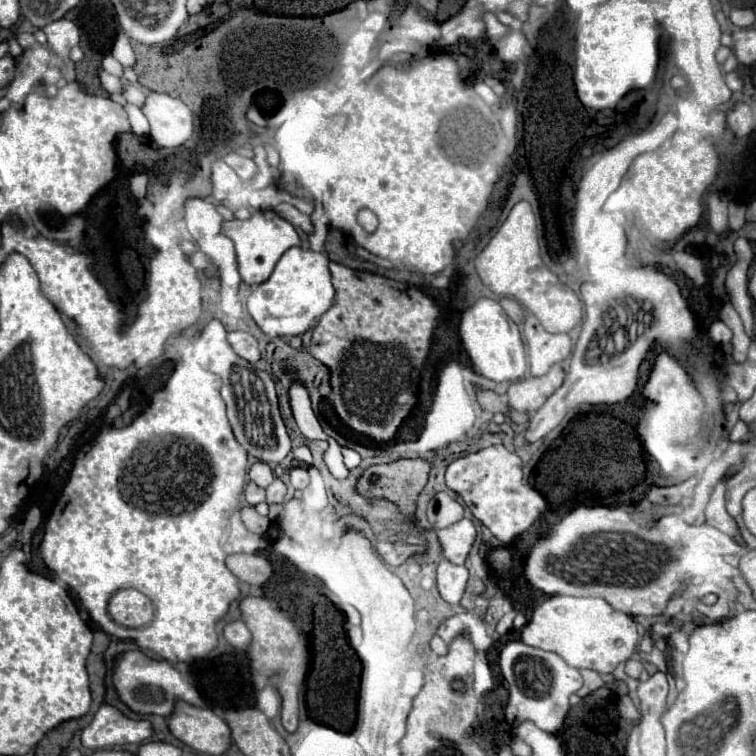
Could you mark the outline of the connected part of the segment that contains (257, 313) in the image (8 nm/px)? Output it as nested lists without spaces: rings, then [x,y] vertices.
[[[289,248],[279,258],[269,280],[255,286],[247,300],[247,308],[255,324],[271,338],[299,336],[311,328],[323,316],[323,312],[331,308],[331,300],[335,296],[327,264],[329,258],[325,252]]]

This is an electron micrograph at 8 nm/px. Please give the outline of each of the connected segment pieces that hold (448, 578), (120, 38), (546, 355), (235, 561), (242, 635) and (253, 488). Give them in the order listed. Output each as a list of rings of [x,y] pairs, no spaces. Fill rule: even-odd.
[[[443,560],[437,566],[437,588],[439,588],[441,598],[449,604],[459,604],[465,584],[467,584],[467,576],[469,572],[465,566],[455,566]]]
[[[123,30],[117,34],[117,38],[113,42],[111,56],[115,60],[119,60],[127,68],[131,68],[135,64],[135,54],[133,54],[133,48],[131,48],[131,40],[129,40],[129,36]]]
[[[531,314],[523,320],[523,340],[529,372],[533,376],[543,376],[551,364],[557,364],[571,354],[571,338],[567,334],[547,332]]]
[[[231,554],[225,560],[227,568],[239,578],[239,582],[261,586],[271,578],[271,564],[257,554]]]
[[[235,620],[235,622],[225,624],[223,636],[225,636],[225,640],[227,640],[233,648],[237,648],[237,650],[245,650],[245,646],[247,646],[249,640],[251,640],[251,632],[247,630],[247,626],[245,626],[241,620]]]
[[[247,482],[247,488],[245,488],[245,498],[251,506],[259,504],[265,500],[265,490],[261,486],[257,486],[255,482]]]

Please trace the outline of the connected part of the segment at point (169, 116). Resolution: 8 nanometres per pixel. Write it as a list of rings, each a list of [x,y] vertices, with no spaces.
[[[149,92],[141,110],[149,120],[151,138],[159,146],[177,148],[191,138],[193,112],[183,100],[161,92]]]

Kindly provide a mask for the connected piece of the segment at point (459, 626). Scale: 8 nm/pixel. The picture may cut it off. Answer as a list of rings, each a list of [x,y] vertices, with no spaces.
[[[451,616],[451,618],[447,618],[445,622],[441,622],[441,626],[437,628],[437,634],[449,644],[455,636],[467,634],[467,628],[465,628],[465,624],[463,624],[457,616]]]

